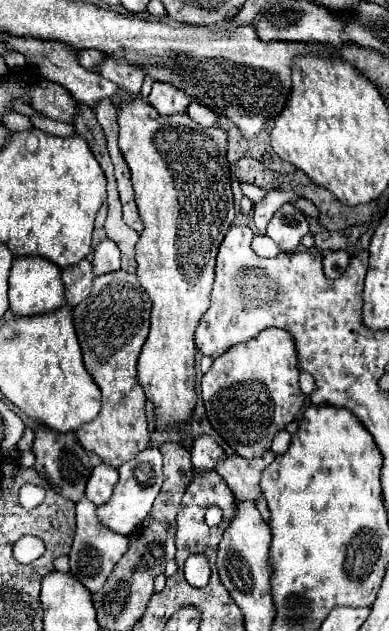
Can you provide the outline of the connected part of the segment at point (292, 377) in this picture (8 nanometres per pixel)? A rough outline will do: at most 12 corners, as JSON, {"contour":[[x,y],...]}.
{"contour":[[287,330],[217,356],[201,380],[211,426],[243,458],[305,406]]}

